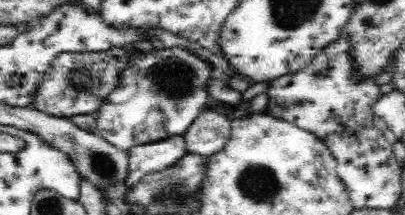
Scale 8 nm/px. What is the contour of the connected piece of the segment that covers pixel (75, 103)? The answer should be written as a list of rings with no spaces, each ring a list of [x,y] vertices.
[[[109,49],[108,52],[60,53],[51,63],[38,89],[33,104],[37,111],[56,117],[96,114],[103,102],[118,87],[123,72],[131,59],[125,49]]]

